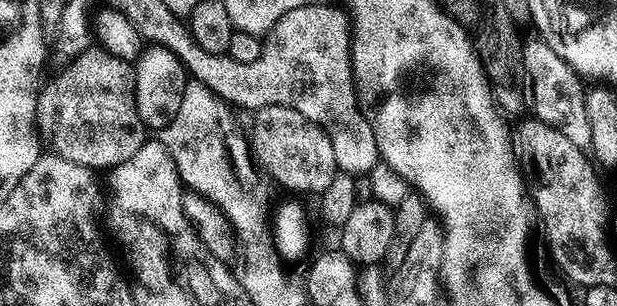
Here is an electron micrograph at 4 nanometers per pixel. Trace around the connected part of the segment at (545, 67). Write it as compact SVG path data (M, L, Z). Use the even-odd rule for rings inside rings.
M534 38L520 45L519 64L523 69L523 76L529 79L529 104L533 107L532 115L555 130L559 130L564 137L571 142L588 146L591 142L591 122L587 122L587 110L585 109L585 89L582 77L577 75L577 71L547 42L540 38ZM525 67L525 72L524 72Z

